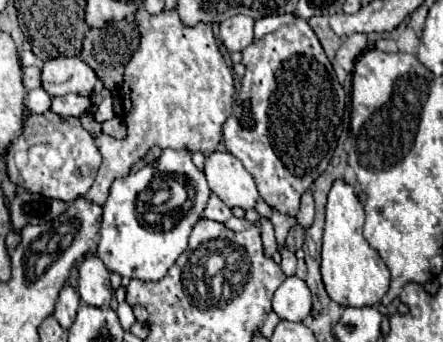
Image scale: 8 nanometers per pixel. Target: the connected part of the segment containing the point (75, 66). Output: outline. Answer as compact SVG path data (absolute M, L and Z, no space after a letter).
M58 57L44 61L42 87L52 97L68 93L90 95L90 91L96 85L98 85L96 73L78 57Z

